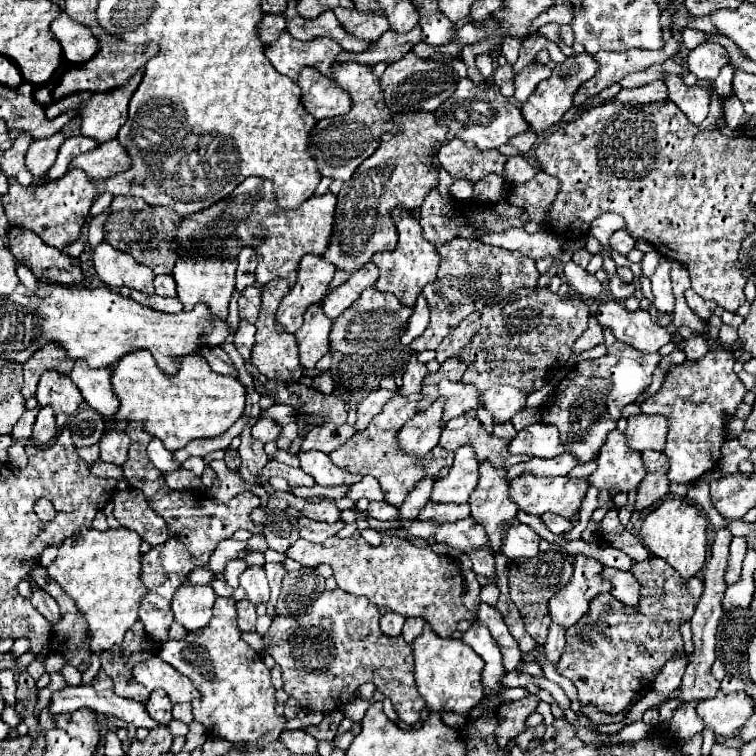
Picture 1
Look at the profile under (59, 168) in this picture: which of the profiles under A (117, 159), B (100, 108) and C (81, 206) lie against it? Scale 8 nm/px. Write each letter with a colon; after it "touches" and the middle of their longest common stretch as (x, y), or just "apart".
A: touches (80, 153)
B: touches (90, 137)
C: touches (54, 180)

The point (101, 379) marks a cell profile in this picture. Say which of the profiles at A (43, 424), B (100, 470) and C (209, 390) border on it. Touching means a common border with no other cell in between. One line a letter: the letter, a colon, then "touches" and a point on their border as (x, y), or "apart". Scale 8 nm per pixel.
A: apart
B: apart
C: touches (115, 393)

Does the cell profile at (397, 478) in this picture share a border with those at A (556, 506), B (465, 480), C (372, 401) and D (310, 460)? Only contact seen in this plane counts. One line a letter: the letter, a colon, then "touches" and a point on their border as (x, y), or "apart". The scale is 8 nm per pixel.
A: apart
B: touches (453, 460)
C: touches (376, 414)
D: touches (343, 468)

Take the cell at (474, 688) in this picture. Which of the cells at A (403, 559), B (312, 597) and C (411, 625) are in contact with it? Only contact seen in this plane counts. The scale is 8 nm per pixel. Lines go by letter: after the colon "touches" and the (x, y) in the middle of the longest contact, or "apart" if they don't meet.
A: touches (436, 632)
B: touches (414, 677)
C: touches (419, 634)

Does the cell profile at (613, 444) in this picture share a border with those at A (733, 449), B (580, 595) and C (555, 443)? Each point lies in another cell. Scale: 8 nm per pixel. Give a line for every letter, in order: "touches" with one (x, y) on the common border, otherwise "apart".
A: apart
B: apart
C: apart

